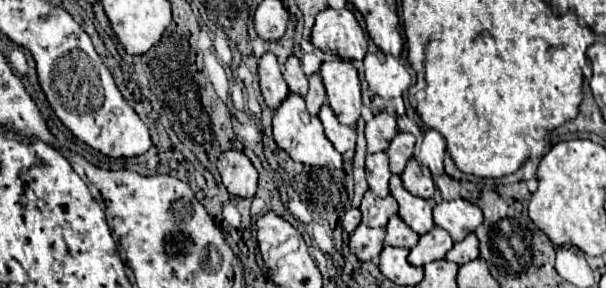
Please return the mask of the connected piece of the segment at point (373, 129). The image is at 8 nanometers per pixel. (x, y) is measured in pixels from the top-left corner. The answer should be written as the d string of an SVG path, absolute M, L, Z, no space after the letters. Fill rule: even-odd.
M382 112L376 114L368 124L366 124L366 142L368 142L368 154L386 150L390 146L390 140L398 134L398 124L396 120Z

